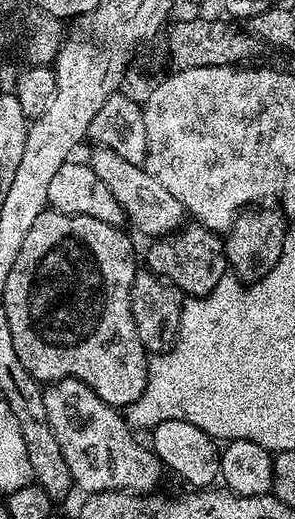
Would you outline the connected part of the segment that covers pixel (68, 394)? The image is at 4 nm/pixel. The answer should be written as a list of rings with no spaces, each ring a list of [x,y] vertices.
[[[78,378],[51,381],[43,389],[46,413],[66,465],[73,476],[73,485],[84,494],[93,492],[139,492],[152,494],[157,491],[166,469],[156,453],[136,441],[137,433],[117,409],[112,408],[86,382]]]

